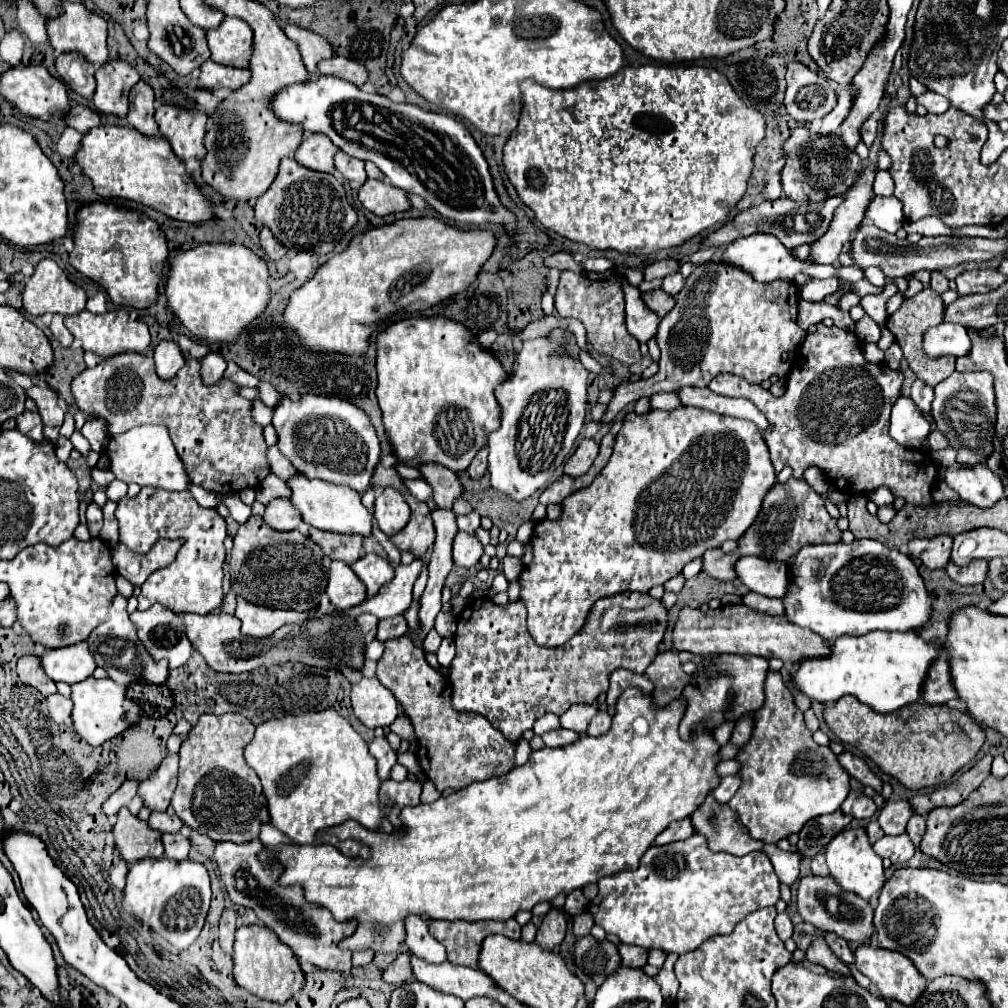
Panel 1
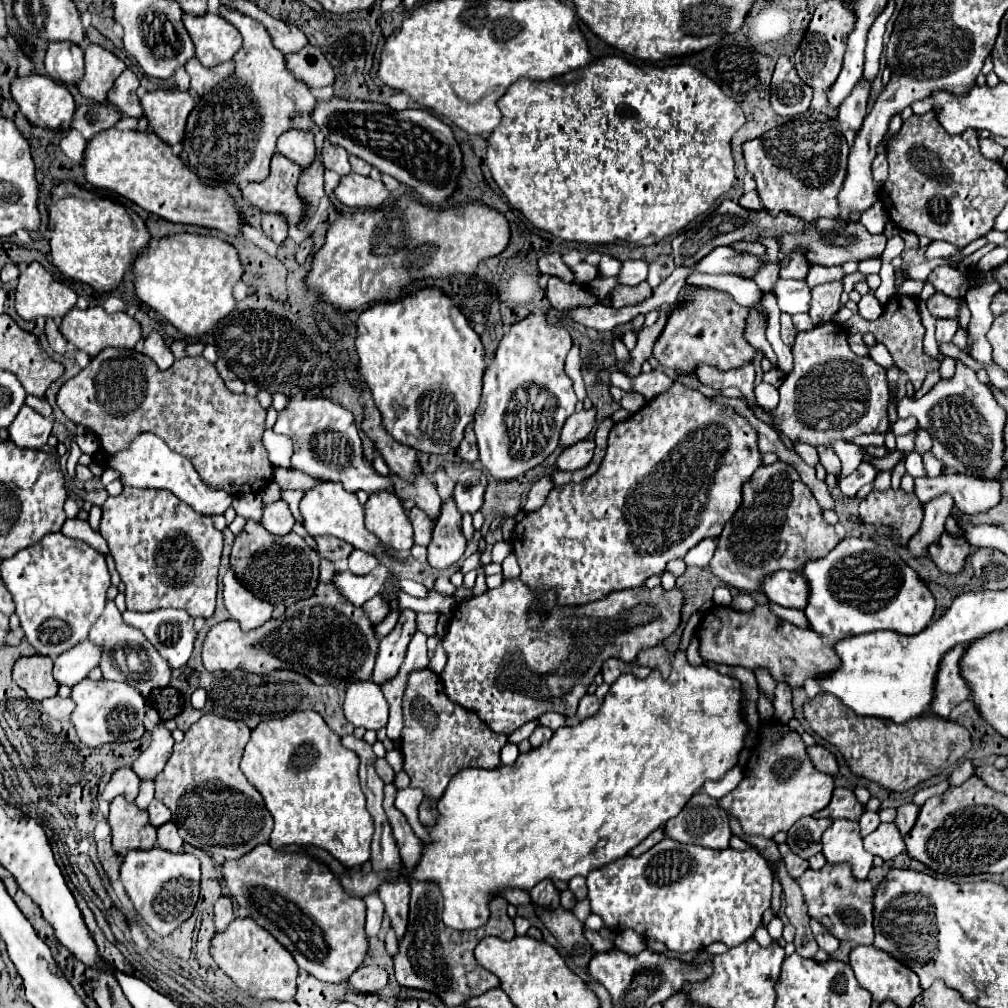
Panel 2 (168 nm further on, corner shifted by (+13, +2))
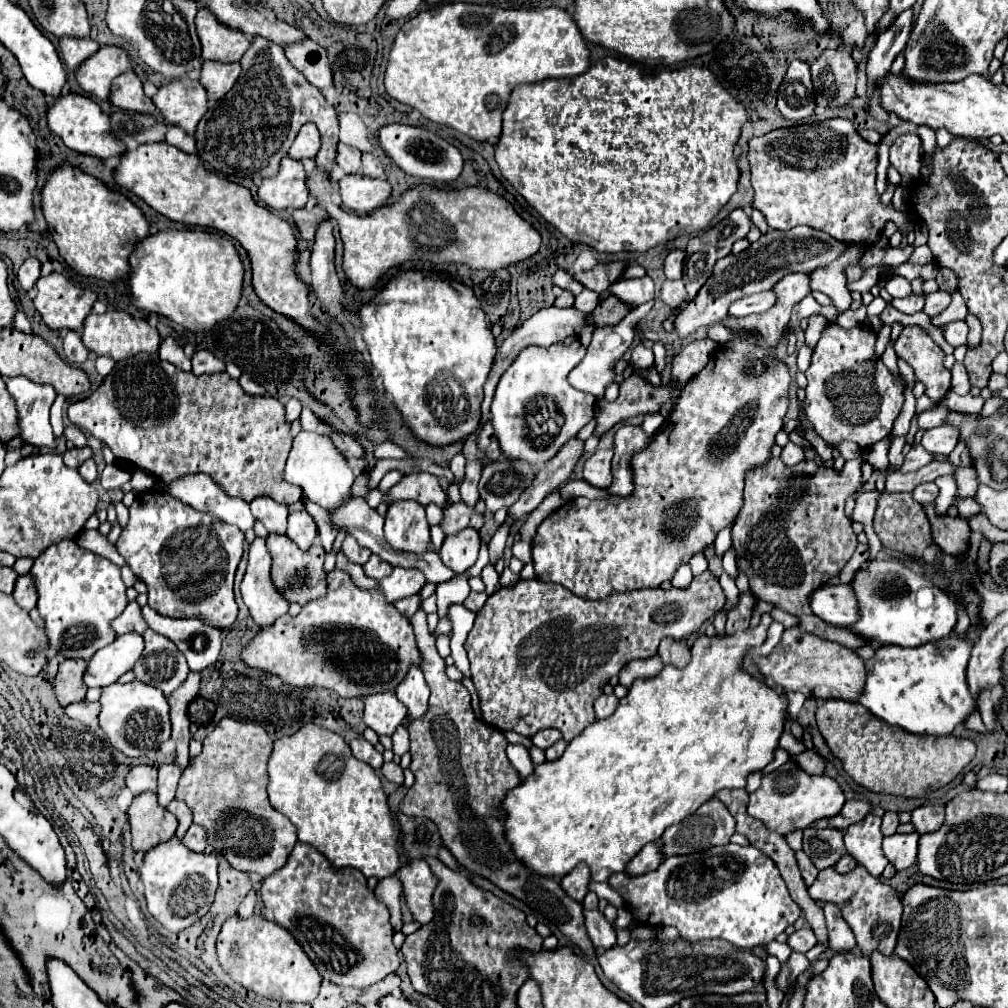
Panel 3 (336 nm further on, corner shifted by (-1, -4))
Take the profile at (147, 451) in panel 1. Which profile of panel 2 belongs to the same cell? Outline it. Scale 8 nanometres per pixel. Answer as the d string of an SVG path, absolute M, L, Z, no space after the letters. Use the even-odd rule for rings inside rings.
M141 432L137 434L121 452L113 452L107 456L107 466L111 470L119 472L119 480L123 486L135 486L135 488L163 488L173 492L183 502L191 504L193 510L201 514L223 514L231 506L231 496L223 490L211 490L207 484L199 478L193 464L179 456L177 452L171 452L169 446L157 438L155 434Z

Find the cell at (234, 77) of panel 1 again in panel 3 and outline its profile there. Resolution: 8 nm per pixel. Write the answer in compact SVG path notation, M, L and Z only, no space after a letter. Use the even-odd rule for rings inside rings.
M205 60L199 82L207 88L209 100L219 100L233 88L239 74L241 74L241 64L239 62L221 64L221 62Z

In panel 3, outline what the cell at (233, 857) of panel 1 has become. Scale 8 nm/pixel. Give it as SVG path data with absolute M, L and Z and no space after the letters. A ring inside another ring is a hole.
M297 842L287 864L263 882L259 894L263 898L265 908L275 912L275 922L287 928L293 936L297 934L295 940L307 952L311 962L317 966L319 974L331 980L333 984L367 988L383 980L387 974L397 972L401 960L397 948L391 942L393 928L389 922L389 910L383 902L377 900L375 892L367 886L367 880L359 870L355 868L331 870L327 858L319 850L315 850L309 844Z

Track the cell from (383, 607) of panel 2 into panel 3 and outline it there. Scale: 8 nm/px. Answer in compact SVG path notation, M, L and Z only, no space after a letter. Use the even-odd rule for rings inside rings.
M411 596L411 598L403 598L403 600L399 600L399 602L395 602L395 608L403 614L403 616L407 616L407 618L411 618L415 612L417 612L417 608L421 606L421 596Z

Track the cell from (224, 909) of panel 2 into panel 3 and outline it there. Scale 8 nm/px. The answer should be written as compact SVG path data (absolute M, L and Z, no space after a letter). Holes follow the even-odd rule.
M251 890L251 892L245 896L245 900L241 902L237 914L239 914L241 918L249 918L249 916L253 914L253 910L255 910L255 902L257 902L257 892Z

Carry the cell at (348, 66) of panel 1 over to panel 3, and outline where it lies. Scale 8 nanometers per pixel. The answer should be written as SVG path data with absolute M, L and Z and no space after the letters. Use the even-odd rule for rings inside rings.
M305 38L303 42L285 46L285 56L299 72L303 72L307 82L311 82L315 88L325 90L325 88L333 86L327 52L313 40Z

